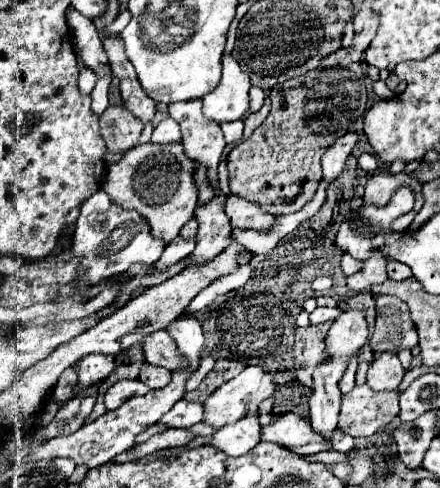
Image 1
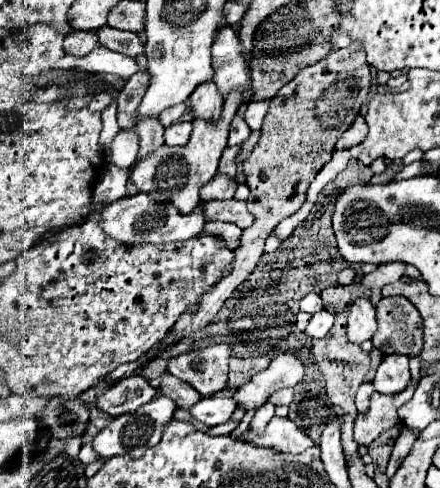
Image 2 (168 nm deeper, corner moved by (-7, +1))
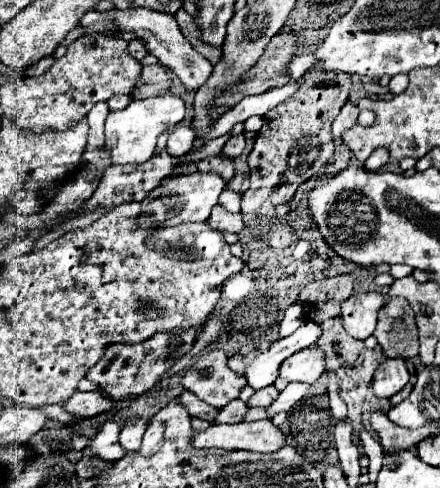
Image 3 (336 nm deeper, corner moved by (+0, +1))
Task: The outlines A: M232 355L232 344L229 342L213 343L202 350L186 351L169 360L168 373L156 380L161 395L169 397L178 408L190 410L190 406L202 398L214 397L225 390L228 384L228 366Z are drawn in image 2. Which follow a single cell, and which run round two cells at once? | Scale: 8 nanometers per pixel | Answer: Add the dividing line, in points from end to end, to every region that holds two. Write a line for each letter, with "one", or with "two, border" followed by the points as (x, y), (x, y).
A: two, border (167, 373), (188, 383), (202, 397)

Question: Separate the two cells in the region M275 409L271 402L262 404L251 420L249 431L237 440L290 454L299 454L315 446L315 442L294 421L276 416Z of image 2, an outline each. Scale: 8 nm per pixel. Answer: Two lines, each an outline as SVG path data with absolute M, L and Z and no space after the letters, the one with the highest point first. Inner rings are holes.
M265 402L260 408L257 409L251 424L249 425L249 430L253 433L263 433L269 421L274 418L276 406L271 404L271 402Z
M274 416L269 421L263 433L245 432L237 440L249 442L251 445L267 447L276 452L299 454L315 446L315 442L287 417Z

